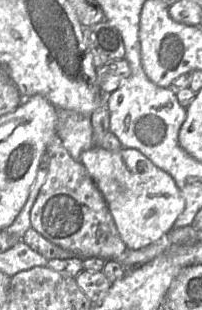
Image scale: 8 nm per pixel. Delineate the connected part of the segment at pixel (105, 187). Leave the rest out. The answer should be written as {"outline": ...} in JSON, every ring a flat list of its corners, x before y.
{"outline":[[95,144,81,154,80,162,84,165,104,197,118,233,127,249,138,250,164,239,185,208,185,200,172,176,155,166,138,149,122,147,118,151,108,151]]}

